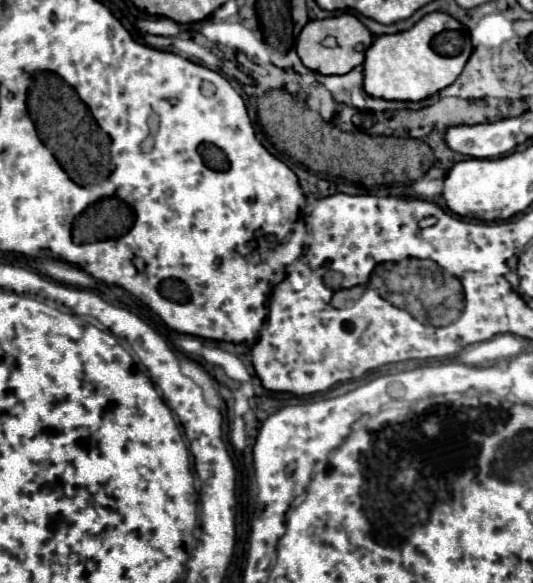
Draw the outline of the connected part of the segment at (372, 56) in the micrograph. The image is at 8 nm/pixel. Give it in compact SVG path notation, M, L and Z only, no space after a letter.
M431 12L423 16L413 28L397 34L385 34L377 36L375 42L369 46L363 62L363 74L365 82L363 88L369 96L385 98L385 100L423 100L445 86L453 84L457 76L461 74L467 58L471 52L461 52L459 56L441 56L431 50L431 38L443 30L461 30L461 22L457 22L453 16L445 12Z

